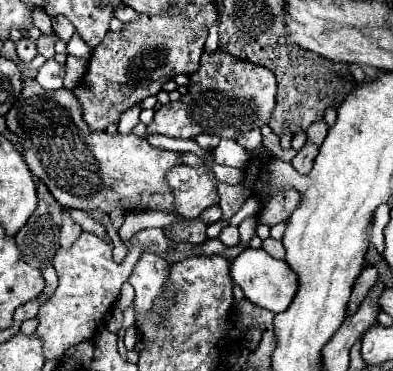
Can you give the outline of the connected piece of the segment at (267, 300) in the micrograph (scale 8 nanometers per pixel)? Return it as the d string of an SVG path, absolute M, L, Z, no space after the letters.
M249 247L249 249L241 251L241 255L237 255L231 261L229 277L235 285L239 285L243 289L245 297L251 303L255 303L257 307L269 309L271 313L285 311L297 293L297 275L289 269L289 265L285 261L271 257L263 249L251 249Z

